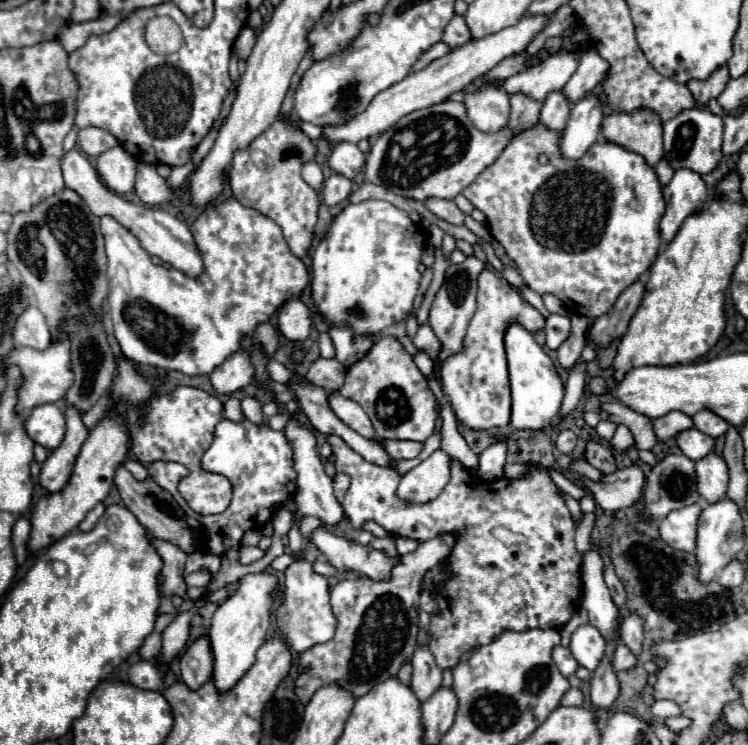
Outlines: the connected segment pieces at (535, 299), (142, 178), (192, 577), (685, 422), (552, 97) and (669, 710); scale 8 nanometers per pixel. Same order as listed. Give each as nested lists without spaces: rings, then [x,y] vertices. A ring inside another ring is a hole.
[[[524,287],[524,289],[520,289],[520,293],[522,293],[522,297],[524,297],[532,307],[536,307],[536,309],[542,313],[542,317],[550,317],[550,311],[544,307],[542,297],[540,297],[536,291],[532,291],[530,287]]]
[[[138,163],[138,171],[136,171],[135,192],[144,203],[148,205],[158,205],[164,203],[172,197],[170,187],[166,185],[166,181],[158,175],[155,165],[144,165]]]
[[[196,571],[185,577],[185,583],[188,587],[206,587],[212,578],[212,574],[208,571]]]
[[[672,411],[664,417],[658,417],[652,421],[652,427],[654,427],[654,433],[656,433],[656,439],[660,443],[666,443],[670,439],[674,439],[680,431],[684,429],[690,429],[692,427],[692,419],[680,411]]]
[[[562,91],[550,93],[542,105],[540,123],[550,131],[562,131],[568,121],[568,113],[570,113],[570,105],[568,101],[564,101]]]
[[[656,701],[652,707],[650,707],[652,715],[658,717],[658,719],[664,719],[664,717],[674,717],[674,715],[680,715],[680,707],[672,701]]]

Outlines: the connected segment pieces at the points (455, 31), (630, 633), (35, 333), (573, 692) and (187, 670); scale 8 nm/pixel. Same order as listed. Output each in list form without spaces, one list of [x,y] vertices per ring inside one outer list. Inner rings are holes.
[[[454,15],[452,21],[446,25],[442,43],[446,43],[450,49],[458,49],[458,47],[462,47],[468,41],[470,41],[470,33],[468,33],[464,17],[462,15]]]
[[[630,613],[630,615],[622,621],[620,639],[622,639],[622,643],[624,643],[636,657],[640,657],[644,635],[642,635],[642,619],[640,619],[636,613]]]
[[[28,307],[16,321],[16,343],[20,347],[30,347],[36,351],[44,351],[52,345],[52,337],[46,325],[44,313],[36,307]]]
[[[568,689],[568,693],[562,697],[560,705],[562,707],[580,707],[584,701],[584,695],[580,689]]]
[[[208,637],[198,639],[180,659],[182,683],[190,691],[198,691],[212,675],[212,653],[208,653]]]

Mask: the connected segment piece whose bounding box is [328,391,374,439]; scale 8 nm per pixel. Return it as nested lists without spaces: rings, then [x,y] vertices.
[[[332,391],[332,393],[328,393],[328,405],[334,411],[334,415],[340,421],[344,421],[350,429],[354,429],[356,433],[360,433],[366,439],[374,439],[372,437],[372,423],[368,421],[368,415],[356,401],[342,397],[338,391]]]

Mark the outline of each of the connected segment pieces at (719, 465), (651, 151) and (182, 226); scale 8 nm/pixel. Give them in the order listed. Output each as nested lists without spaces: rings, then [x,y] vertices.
[[[710,453],[696,461],[696,487],[704,503],[716,503],[724,499],[728,487],[728,469],[722,457]]]
[[[648,109],[610,113],[602,119],[600,133],[604,141],[642,155],[650,167],[662,159],[662,123],[656,113]]]
[[[68,151],[64,155],[62,161],[62,169],[64,169],[64,181],[66,187],[70,187],[72,191],[76,191],[86,205],[92,209],[92,213],[96,213],[98,217],[102,215],[112,215],[116,217],[124,227],[128,227],[138,241],[142,243],[142,247],[150,253],[160,257],[164,263],[170,263],[174,269],[182,271],[188,277],[200,277],[204,273],[204,261],[200,255],[200,249],[196,247],[196,241],[188,229],[186,223],[182,223],[178,217],[162,211],[162,209],[154,209],[154,207],[144,207],[144,205],[136,205],[134,201],[126,201],[122,195],[110,191],[98,177],[96,169],[88,163],[88,159],[84,155],[80,155],[78,151]]]

